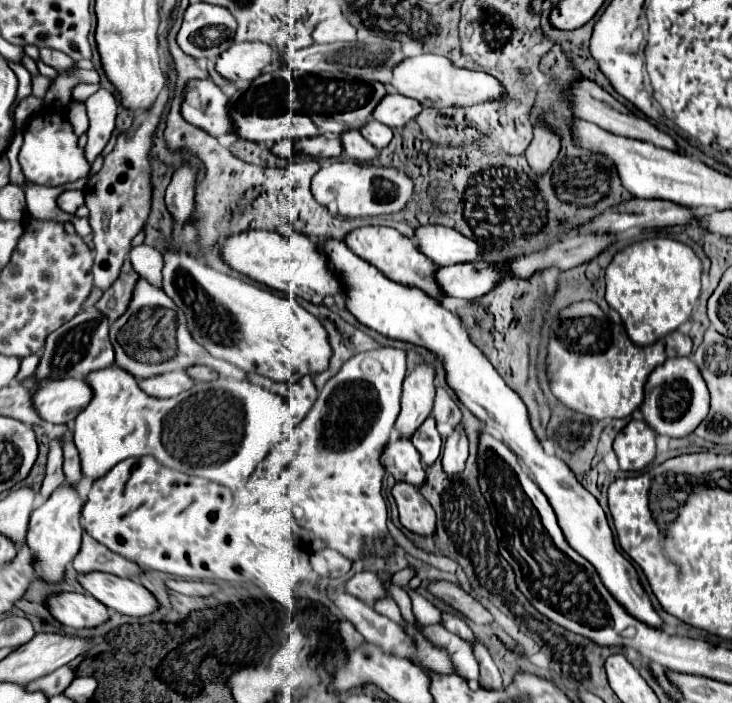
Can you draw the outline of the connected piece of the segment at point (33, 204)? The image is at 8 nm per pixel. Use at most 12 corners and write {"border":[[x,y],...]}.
{"border":[[26,184],[30,218],[60,222],[60,188]]}

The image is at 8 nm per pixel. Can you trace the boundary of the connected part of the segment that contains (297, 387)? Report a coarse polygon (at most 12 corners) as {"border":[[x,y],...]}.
{"border":[[262,376],[248,380],[284,396],[300,422],[318,396],[310,376],[296,384],[274,384]]}

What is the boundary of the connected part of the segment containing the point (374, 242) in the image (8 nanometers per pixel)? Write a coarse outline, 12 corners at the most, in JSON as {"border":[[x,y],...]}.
{"border":[[388,226],[350,230],[344,242],[390,280],[418,284],[434,298],[414,242]]}

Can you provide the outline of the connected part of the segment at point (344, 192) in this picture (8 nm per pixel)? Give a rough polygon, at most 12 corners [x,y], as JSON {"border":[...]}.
{"border":[[332,162],[312,194],[342,216],[406,208],[414,182],[372,162]]}

